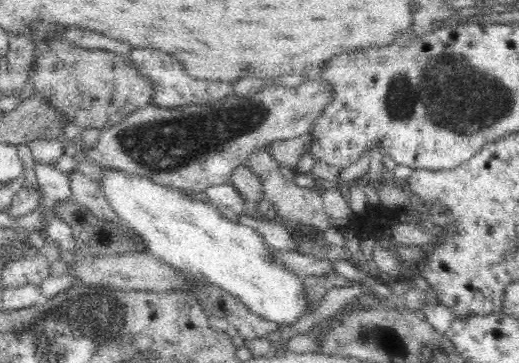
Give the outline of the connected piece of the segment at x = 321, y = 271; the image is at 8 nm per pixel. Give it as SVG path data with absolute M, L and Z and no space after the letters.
M272 248L271 255L275 257L275 261L284 263L288 271L292 271L307 280L312 277L323 276L329 272L334 274L334 271L330 271L330 263L327 260L322 261L312 255L301 255L297 251L277 251Z

